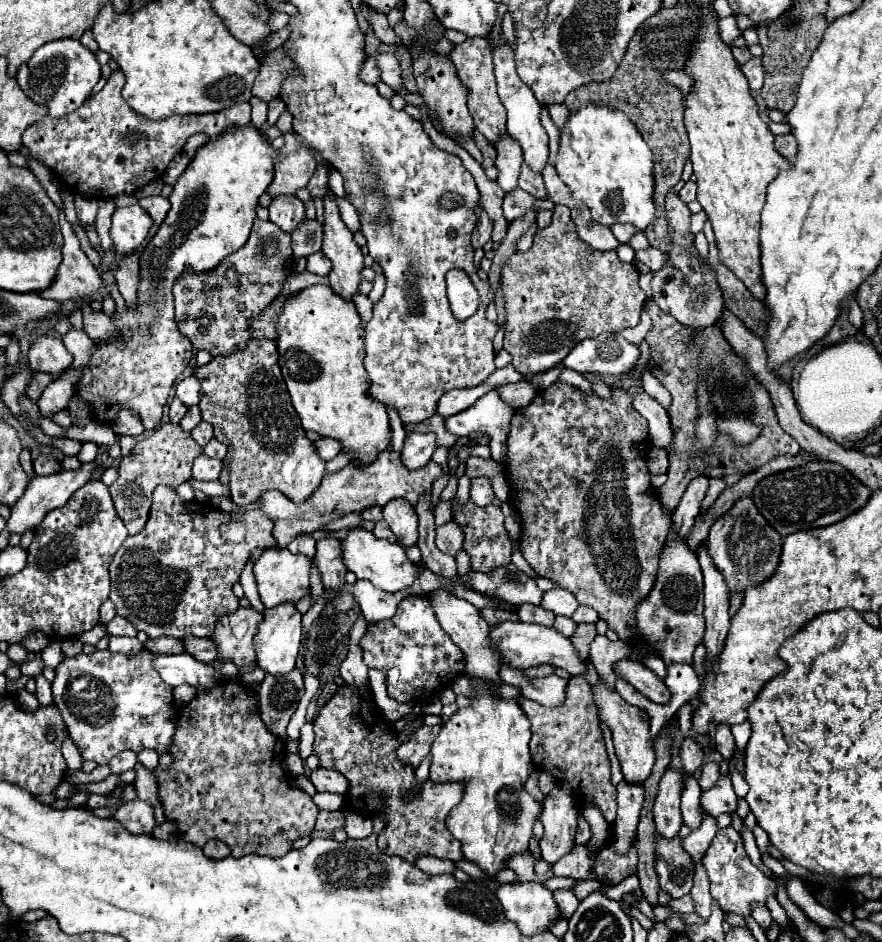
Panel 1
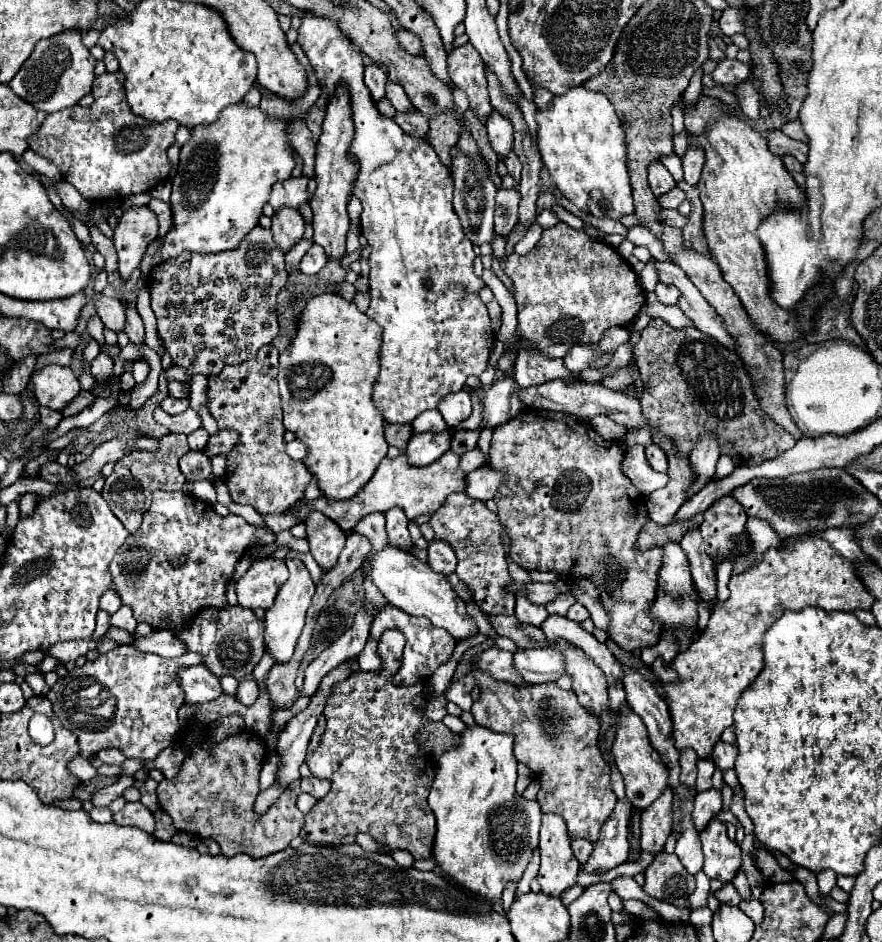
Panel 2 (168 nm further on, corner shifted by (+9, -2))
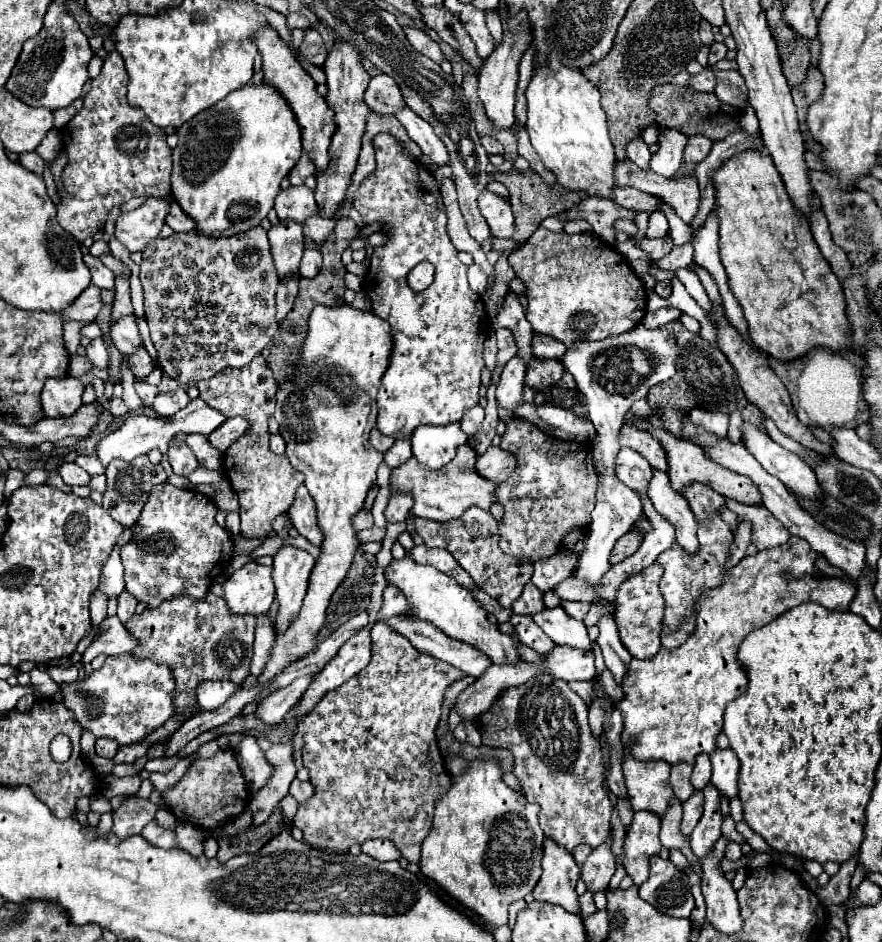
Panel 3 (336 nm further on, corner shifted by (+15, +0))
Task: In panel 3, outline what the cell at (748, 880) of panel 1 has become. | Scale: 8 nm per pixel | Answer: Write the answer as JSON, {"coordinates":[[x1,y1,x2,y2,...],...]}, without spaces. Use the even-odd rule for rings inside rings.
{"coordinates":[[713,784,703,788,705,794,705,812,691,834,691,850,701,858,705,858,715,842,721,838,721,808,719,808,719,792]]}

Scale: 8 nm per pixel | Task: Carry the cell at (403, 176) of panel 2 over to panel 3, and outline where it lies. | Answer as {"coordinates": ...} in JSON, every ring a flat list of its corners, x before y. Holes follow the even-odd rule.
{"coordinates":[[377,134,373,138,377,168,361,182,353,196,353,208,361,214,365,224,381,222,385,244,373,250,369,270,365,274,365,294,371,300,371,312,391,324,393,348,389,366,381,378,377,392,377,428,391,438,405,438,421,424,451,424,461,420,461,412,479,402,479,384,483,364,483,342,489,334,489,316,479,294,467,284,467,266,457,258,457,250,451,244,445,224,447,212,441,200,439,184,433,174,413,160,401,142,391,134],[419,262,431,262,435,266,435,280,431,288,413,292,407,286,407,274]]}

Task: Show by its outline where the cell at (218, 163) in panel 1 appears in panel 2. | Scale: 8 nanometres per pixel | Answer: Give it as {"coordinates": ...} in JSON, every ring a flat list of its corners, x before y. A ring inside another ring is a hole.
{"coordinates":[[237,102,227,106,215,124,195,126,191,138,181,146,179,168,173,178,173,230,163,238,153,266,183,250,207,254,235,250,263,216,271,186,291,176,295,168,289,144,289,122,271,122,259,106]]}

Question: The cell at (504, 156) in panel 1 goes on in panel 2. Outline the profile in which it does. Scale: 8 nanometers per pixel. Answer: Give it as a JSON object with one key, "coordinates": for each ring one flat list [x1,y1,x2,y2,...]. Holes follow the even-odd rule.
{"coordinates":[[497,110,491,112,491,118,487,118,487,132,493,150,499,156,505,156,513,148,513,126,509,118,503,118]]}

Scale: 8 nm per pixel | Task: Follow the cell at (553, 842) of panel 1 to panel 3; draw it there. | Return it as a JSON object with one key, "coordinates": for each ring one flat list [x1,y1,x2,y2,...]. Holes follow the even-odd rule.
{"coordinates":[[543,840,543,858,541,858,541,878,533,890,537,900,559,904,567,912,577,912,577,892,575,884,579,880,579,866,573,860,571,852,557,846,553,840]]}

